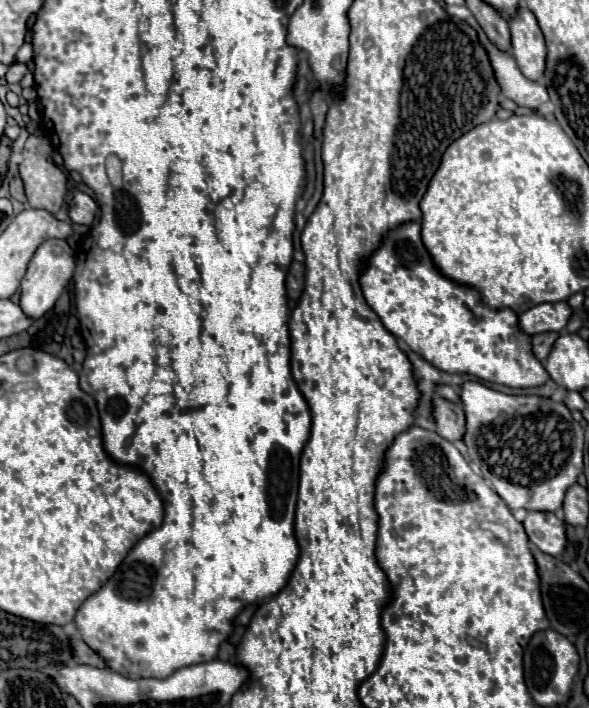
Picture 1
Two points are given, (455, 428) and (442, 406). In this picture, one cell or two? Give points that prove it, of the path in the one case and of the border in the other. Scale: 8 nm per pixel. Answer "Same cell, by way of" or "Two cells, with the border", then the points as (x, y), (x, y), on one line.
Same cell, by way of (443, 420)

